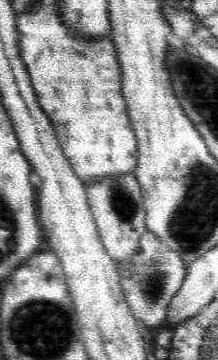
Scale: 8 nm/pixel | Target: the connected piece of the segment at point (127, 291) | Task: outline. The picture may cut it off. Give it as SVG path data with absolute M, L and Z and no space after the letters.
M145 229L138 238L138 249L125 262L113 259L118 272L119 287L129 304L130 313L142 328L158 332L168 323L168 307L181 287L187 266L176 251L162 242L157 234Z

